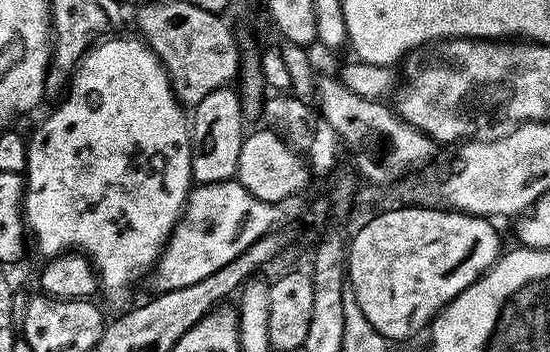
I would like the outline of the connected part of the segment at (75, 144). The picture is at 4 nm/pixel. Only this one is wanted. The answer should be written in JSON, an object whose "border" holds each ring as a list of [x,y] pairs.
{"border":[[[110,35],[90,46],[82,55],[81,61],[74,67],[74,72],[69,78],[70,90],[66,98],[43,119],[34,134],[29,134],[26,150],[28,151],[28,163],[24,180],[26,183],[26,195],[24,198],[24,225],[27,230],[34,232],[34,245],[42,259],[60,257],[63,253],[77,251],[84,257],[90,258],[90,264],[94,266],[98,274],[98,283],[101,292],[106,292],[106,301],[115,305],[115,310],[122,311],[131,304],[130,288],[149,274],[158,264],[162,250],[166,248],[166,242],[170,240],[170,232],[177,225],[186,208],[186,200],[190,198],[192,188],[192,155],[190,154],[190,126],[187,110],[184,108],[174,89],[170,85],[170,75],[162,66],[162,60],[153,53],[145,41],[134,37],[118,37],[122,35]]]}

